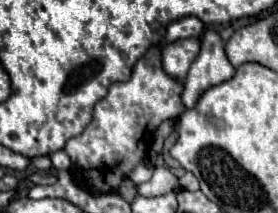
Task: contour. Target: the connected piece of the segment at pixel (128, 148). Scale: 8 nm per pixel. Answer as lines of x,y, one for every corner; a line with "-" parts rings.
160,46
150,48
150,56
138,60
134,66
132,78
128,82
112,84
106,98
94,106
94,118
86,130
68,140
64,152
72,160
70,174
82,190
88,190
94,196
116,192
122,180
144,160
152,142
148,138
158,124
162,120
174,120
186,110
182,104
184,84
164,72
158,56

